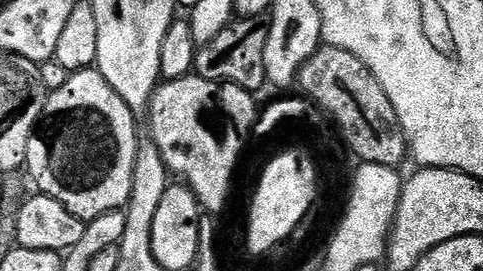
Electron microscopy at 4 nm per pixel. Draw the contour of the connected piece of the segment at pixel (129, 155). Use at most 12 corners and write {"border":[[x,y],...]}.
{"border":[[100,71],[46,94],[24,166],[86,221],[122,210],[135,112]]}

